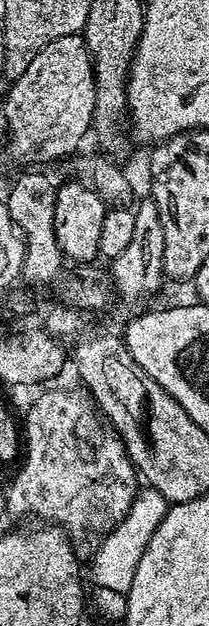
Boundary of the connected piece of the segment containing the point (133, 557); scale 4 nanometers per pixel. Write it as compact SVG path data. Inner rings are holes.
M145 487L138 492L131 509L123 519L105 538L101 546L93 554L93 585L98 589L119 591L126 594L131 587L131 579L135 579L135 567L139 567L139 559L143 559L143 551L147 551L147 543L165 518L167 502L163 494L154 489Z

